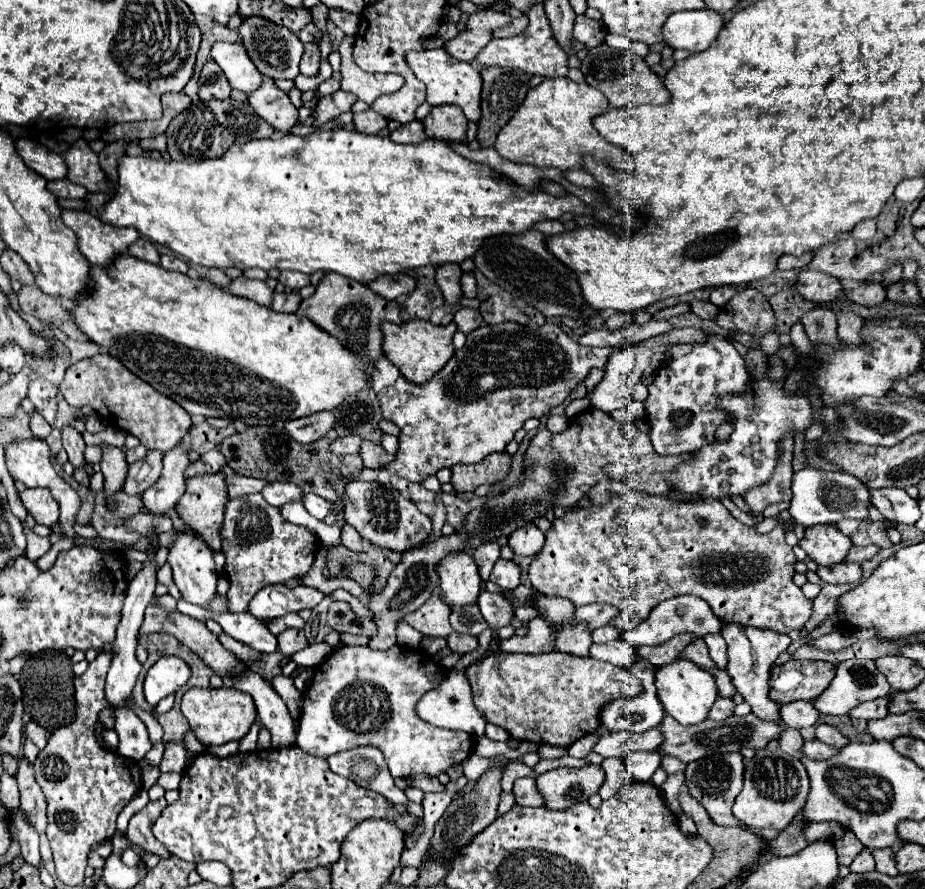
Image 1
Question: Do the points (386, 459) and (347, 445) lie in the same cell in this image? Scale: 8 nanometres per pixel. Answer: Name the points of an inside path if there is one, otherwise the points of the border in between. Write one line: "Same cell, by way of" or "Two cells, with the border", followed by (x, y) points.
Two cells, with the border (359, 454), (361, 444), (363, 443), (363, 439)

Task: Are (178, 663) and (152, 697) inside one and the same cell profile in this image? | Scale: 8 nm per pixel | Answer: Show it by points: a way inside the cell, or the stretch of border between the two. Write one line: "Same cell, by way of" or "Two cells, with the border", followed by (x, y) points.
Same cell, by way of (158, 692)

